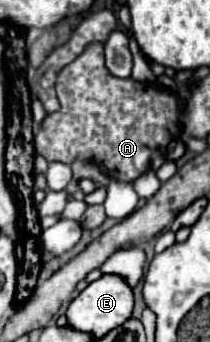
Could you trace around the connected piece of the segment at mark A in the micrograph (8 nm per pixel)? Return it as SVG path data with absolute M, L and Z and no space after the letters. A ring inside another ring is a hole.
M94 42L58 76L58 98L62 108L48 114L36 130L36 152L46 160L70 164L74 158L92 160L120 182L134 182L150 168L152 152L178 138L182 108L176 96L150 82L114 78L104 66L104 46Z

